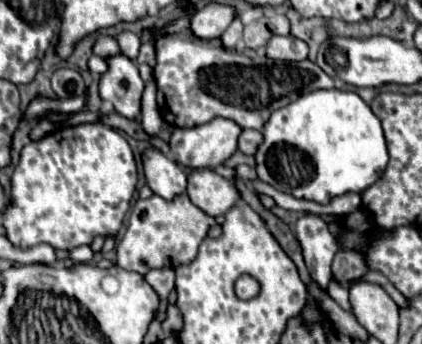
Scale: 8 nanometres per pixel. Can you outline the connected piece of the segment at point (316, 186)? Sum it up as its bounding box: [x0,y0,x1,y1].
[255,89,389,203]

